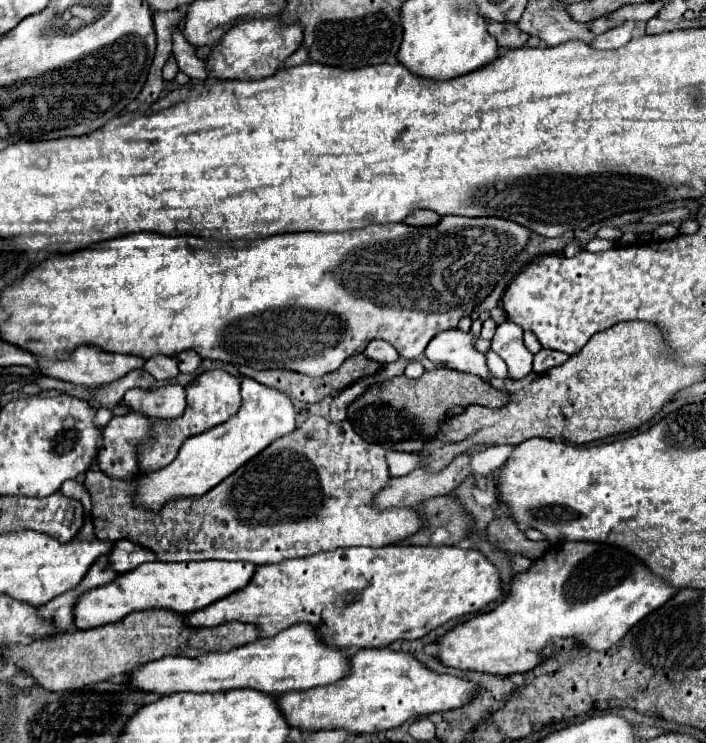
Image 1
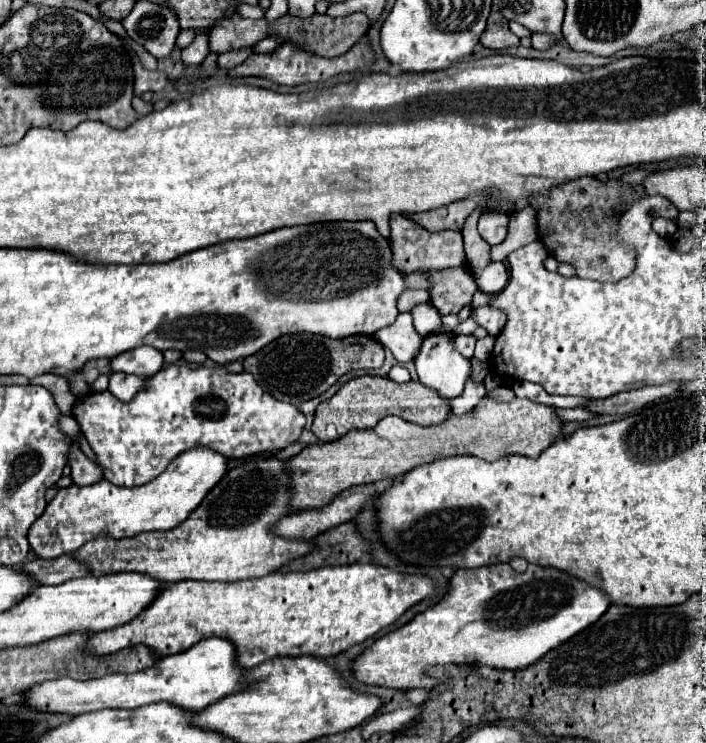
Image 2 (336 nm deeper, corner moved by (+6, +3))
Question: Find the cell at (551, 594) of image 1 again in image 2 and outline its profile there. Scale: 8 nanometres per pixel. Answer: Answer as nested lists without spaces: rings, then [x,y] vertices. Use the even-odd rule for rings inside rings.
[[[491,564],[481,568],[461,568],[453,574],[447,596],[433,608],[417,614],[403,628],[385,634],[371,648],[367,648],[353,664],[357,680],[373,686],[387,688],[433,688],[439,680],[427,676],[427,666],[447,666],[447,664],[471,664],[483,662],[493,668],[527,668],[543,658],[555,646],[567,642],[597,622],[609,608],[609,598],[603,590],[593,588],[585,580],[575,578],[557,568],[543,568],[529,564],[525,572],[515,572],[509,564]]]

